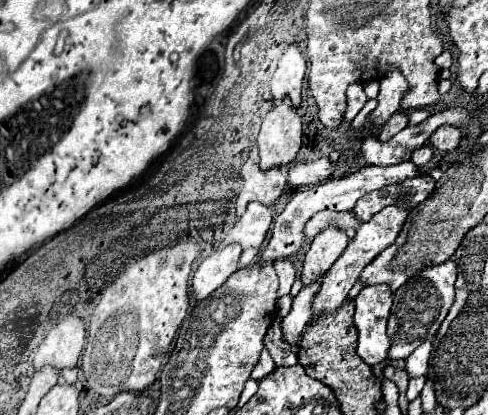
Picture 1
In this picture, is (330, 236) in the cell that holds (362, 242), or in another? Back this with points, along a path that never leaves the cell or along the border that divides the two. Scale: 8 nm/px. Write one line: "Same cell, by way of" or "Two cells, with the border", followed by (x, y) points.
Two cells, with the border (320, 279), (333, 266), (333, 263), (337, 261), (337, 259), (341, 256), (341, 253), (345, 251), (350, 240)

